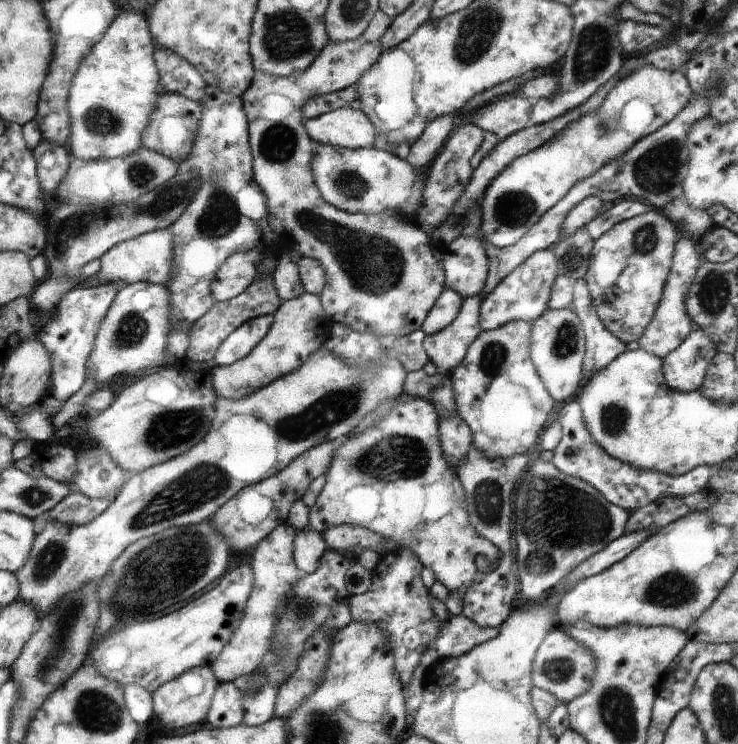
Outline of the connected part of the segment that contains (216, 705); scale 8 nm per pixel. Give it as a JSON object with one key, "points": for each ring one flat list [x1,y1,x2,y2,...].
{"points":[[240,677,234,682,219,685,205,720,207,725,212,728,228,728,244,723,243,691,239,688,245,683,245,678]]}

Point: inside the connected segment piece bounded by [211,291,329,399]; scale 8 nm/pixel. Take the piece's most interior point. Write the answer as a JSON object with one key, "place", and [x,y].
{"place":[299,326]}

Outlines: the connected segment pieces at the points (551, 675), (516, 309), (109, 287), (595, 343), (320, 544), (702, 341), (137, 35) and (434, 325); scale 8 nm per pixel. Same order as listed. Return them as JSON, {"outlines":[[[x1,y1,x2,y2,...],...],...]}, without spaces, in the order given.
{"outlines":[[[558,627,544,637,543,644,538,649,534,664,534,681,538,688,555,695,560,703,568,704,591,688,596,668,595,656,580,641,572,638,566,630]],[[552,249,539,250,522,265,514,269,489,295,483,296,479,310,479,323,482,331,498,329,512,321,533,323,547,312,556,278,556,259]],[[114,281,72,289,62,298,60,306,49,315,49,321,36,334,36,338,47,347,54,367,53,387,50,394,61,403,67,401,87,379,87,360,92,352,96,333,99,331,102,319,106,316,116,293,126,285,125,282]],[[585,280,573,282,573,301,570,308,579,315,587,334,582,378,584,378,584,385,588,385,592,377,598,375,616,357,626,352,626,344,616,338,603,322,600,322]],[[310,526,298,529,295,531,294,545,294,558,299,569,306,575,314,573,328,549,324,536]],[[694,327,677,349,663,358,663,374,672,390,689,393,702,388,710,360,718,356,705,330]],[[122,12,87,54,69,89,71,130,68,146,74,158,83,161,124,158,144,148,143,134,149,128,162,91,160,70,157,69,154,54,155,46,146,14,132,12]],[[445,288,437,304,428,313,422,329,427,335,439,333,447,328,459,316,463,304,463,296,455,290]]]}

